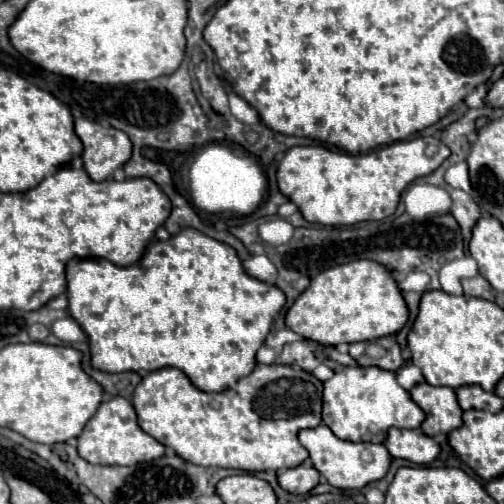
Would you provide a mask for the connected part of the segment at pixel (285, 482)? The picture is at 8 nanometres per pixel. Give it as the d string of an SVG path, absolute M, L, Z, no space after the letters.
M302 463L298 467L280 471L278 473L278 485L288 493L304 495L318 485L318 477L320 477L320 473L310 463Z

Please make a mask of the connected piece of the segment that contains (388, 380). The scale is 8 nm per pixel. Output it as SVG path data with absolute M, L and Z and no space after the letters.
M349 366L336 371L324 381L322 421L342 441L382 443L388 427L418 429L424 421L424 411L410 399L408 391L396 383L396 375L378 367Z

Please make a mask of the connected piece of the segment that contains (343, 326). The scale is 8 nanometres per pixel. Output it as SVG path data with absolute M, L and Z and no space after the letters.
M358 259L316 275L286 313L286 327L320 345L370 341L398 333L408 321L406 301L386 267Z

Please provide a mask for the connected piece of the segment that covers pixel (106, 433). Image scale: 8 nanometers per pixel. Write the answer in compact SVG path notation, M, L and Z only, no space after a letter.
M112 397L108 401L102 401L98 411L86 423L76 441L78 441L76 445L78 455L88 463L96 465L136 465L164 455L164 447L138 427L134 407L124 397Z

